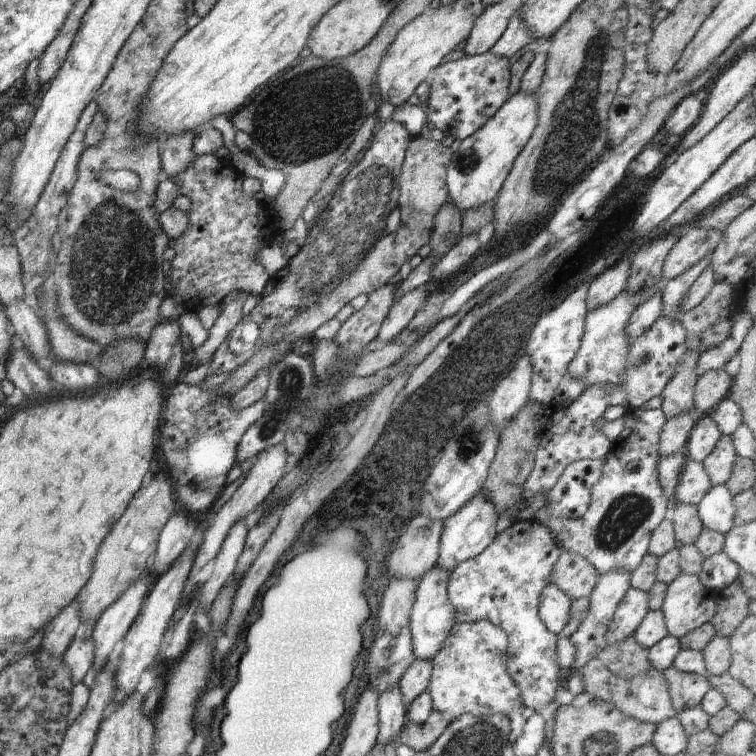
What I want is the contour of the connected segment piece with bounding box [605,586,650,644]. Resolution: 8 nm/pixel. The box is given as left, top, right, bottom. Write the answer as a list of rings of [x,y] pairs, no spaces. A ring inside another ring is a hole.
[[[630,587],[606,630],[608,644],[616,644],[634,636],[642,619],[649,613],[648,593]]]

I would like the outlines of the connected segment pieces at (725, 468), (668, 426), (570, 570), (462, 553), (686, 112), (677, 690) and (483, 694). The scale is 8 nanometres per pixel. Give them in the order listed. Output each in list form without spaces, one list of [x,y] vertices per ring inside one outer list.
[[[722,435],[722,438],[716,442],[712,454],[701,462],[713,486],[725,485],[728,482],[737,456],[730,435]]]
[[[692,408],[690,412],[682,412],[674,418],[666,419],[660,435],[660,446],[658,446],[660,455],[685,454],[690,431],[696,426],[700,417],[698,411]]]
[[[560,549],[558,562],[552,570],[551,583],[573,600],[589,598],[596,586],[599,572],[582,556]]]
[[[478,492],[474,498],[470,498],[454,516],[448,516],[443,520],[443,531],[440,539],[439,557],[437,566],[442,570],[452,572],[457,564],[474,558],[494,540],[497,535],[496,523],[498,514],[494,502],[490,498],[486,498],[484,492]]]
[[[696,93],[685,96],[666,119],[664,130],[668,134],[676,134],[676,136],[684,134],[684,132],[690,130],[696,124],[703,108],[704,105],[697,98]]]
[[[674,667],[663,670],[662,674],[668,682],[670,698],[677,713],[700,705],[711,687],[706,677],[680,672]]]
[[[487,620],[455,623],[434,656],[429,687],[434,711],[441,712],[452,721],[463,714],[512,716],[514,707],[524,708],[520,688],[510,678],[507,634]]]

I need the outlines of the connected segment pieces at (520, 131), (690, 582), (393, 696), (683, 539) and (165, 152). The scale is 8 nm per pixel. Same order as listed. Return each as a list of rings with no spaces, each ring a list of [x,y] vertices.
[[[516,92],[502,105],[502,108],[472,136],[461,140],[458,150],[452,153],[447,168],[446,186],[449,200],[464,213],[464,210],[484,206],[498,196],[514,161],[538,124],[538,102],[534,94]]]
[[[680,573],[668,586],[661,611],[668,635],[682,638],[703,624],[710,623],[717,601],[710,596],[698,575]]]
[[[398,684],[379,695],[378,716],[380,730],[377,742],[384,744],[384,746],[390,742],[395,742],[408,720],[406,717],[407,708],[404,705],[404,698],[402,698]]]
[[[673,502],[669,517],[674,526],[677,548],[694,545],[702,530],[702,521],[698,518],[697,505]]]
[[[182,132],[178,136],[166,136],[160,142],[159,155],[162,163],[162,170],[168,178],[178,176],[178,172],[186,170],[197,154],[192,152],[192,142],[196,133]]]

